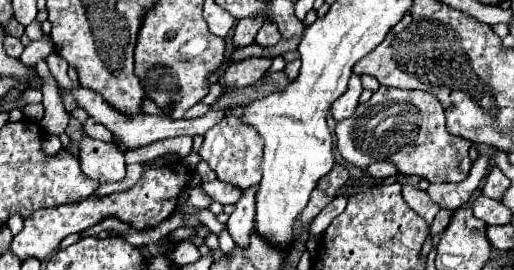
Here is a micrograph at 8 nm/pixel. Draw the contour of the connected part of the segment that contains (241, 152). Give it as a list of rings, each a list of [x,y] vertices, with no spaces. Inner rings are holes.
[[[233,107],[223,121],[219,121],[215,127],[211,127],[205,133],[199,155],[217,173],[219,181],[231,183],[239,189],[247,189],[247,187],[259,183],[259,169],[261,169],[261,161],[263,161],[263,139],[255,133],[255,129],[241,123],[237,107]]]

